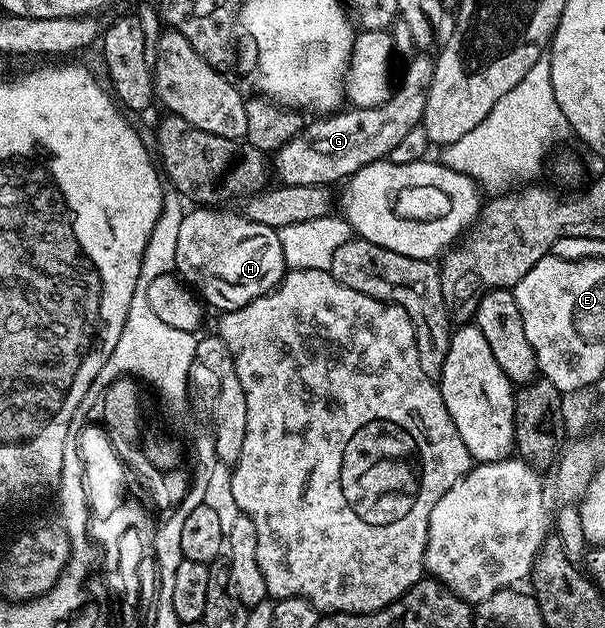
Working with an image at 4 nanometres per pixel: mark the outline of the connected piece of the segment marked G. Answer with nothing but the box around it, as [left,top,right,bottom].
[271,55,435,186]

